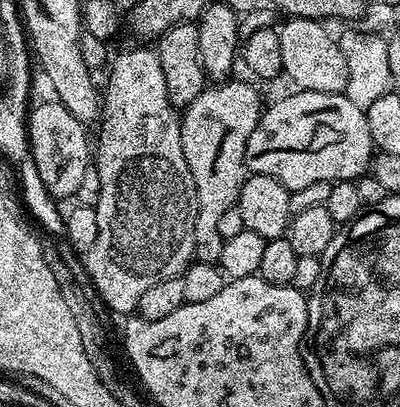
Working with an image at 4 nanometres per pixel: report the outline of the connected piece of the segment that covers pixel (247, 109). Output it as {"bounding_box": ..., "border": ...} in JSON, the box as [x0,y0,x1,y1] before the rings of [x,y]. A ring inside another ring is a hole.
{"bounding_box":[180,82,262,263],"border":[[[236,82],[205,86],[191,105],[183,108],[180,120],[182,153],[186,153],[198,197],[194,241],[195,258],[201,263],[216,263],[220,258],[225,239],[218,231],[218,221],[222,213],[237,206],[240,186],[246,178],[246,141],[250,141],[250,133],[254,133],[262,114],[259,93],[248,83]]]}

